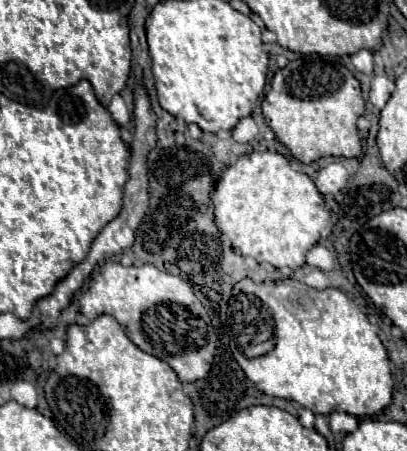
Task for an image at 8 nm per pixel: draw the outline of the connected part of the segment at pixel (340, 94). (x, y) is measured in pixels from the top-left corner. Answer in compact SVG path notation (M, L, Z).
M311 56L289 62L273 76L261 108L277 140L303 164L311 164L321 156L355 158L361 154L357 118L365 112L365 98L359 80L341 64L315 60Z

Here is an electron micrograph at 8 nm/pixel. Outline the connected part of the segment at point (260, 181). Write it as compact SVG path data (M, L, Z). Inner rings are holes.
M253 152L241 156L235 164L227 166L215 186L211 196L215 204L215 222L219 230L229 236L233 248L239 248L243 256L253 256L259 264L267 262L275 268L301 268L305 264L305 254L321 238L329 234L331 214L325 208L325 200L313 180L295 169L296 160L290 160L273 152Z

